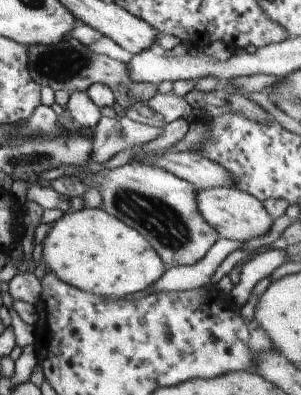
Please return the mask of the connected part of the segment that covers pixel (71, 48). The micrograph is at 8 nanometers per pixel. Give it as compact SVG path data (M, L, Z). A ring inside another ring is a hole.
M76 38L63 39L54 45L30 45L28 48L27 68L31 78L40 87L51 90L86 91L93 83L101 83L109 87L119 106L129 112L131 106L139 101L146 101L157 94L157 84L152 82L132 81L128 77L126 64L111 59L104 54L92 52L88 46L82 45Z

